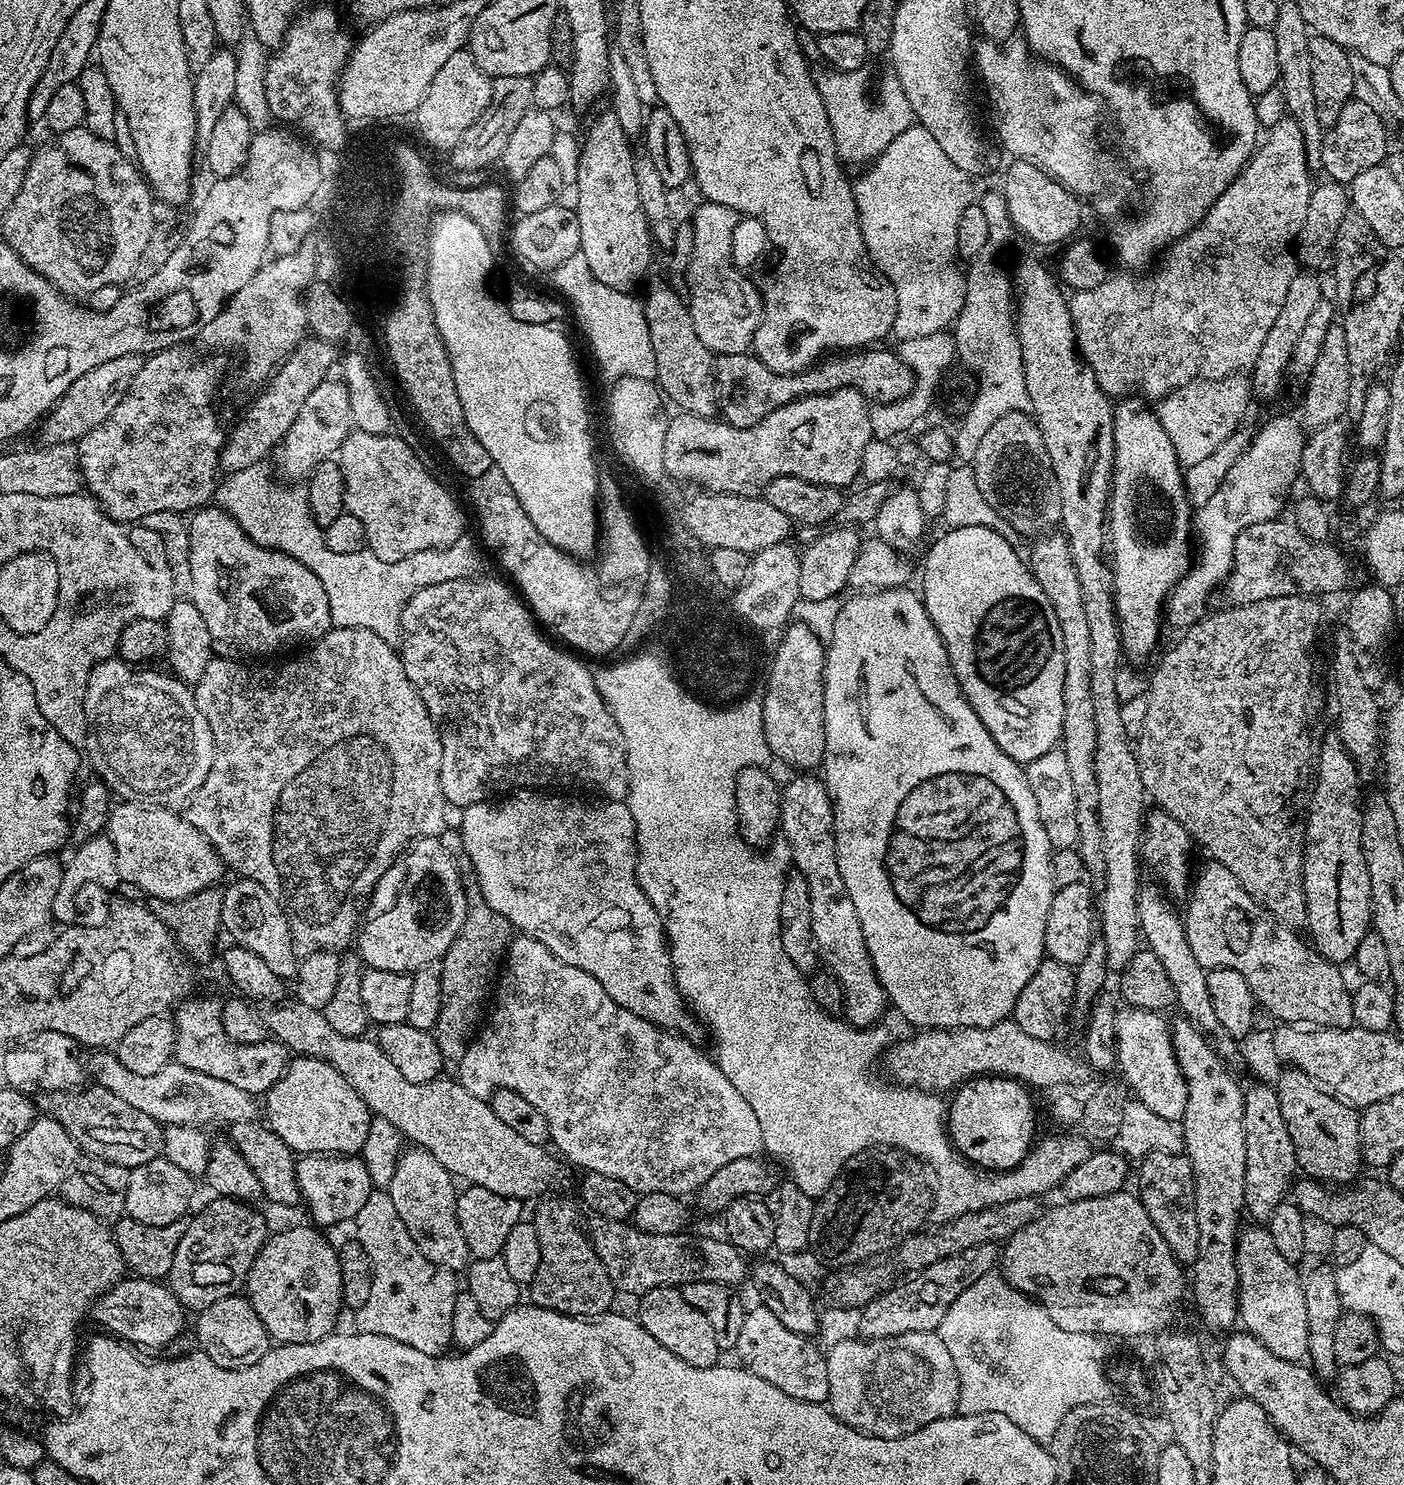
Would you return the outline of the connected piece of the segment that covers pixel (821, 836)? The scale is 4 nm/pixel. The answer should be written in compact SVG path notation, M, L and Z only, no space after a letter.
M796 774L792 781L783 785L780 794L780 827L782 839L792 851L792 864L795 871L806 878L806 886L810 886L810 918L812 922L812 942L816 946L819 963L827 971L838 978L844 991L846 1019L855 1028L871 1028L886 1009L884 987L874 970L874 962L866 950L866 938L862 938L862 922L858 922L858 910L854 910L854 902L850 902L850 894L846 894L846 882L842 882L842 870L838 870L838 854L836 853L836 835L832 821L832 799L824 787L823 779L812 774Z

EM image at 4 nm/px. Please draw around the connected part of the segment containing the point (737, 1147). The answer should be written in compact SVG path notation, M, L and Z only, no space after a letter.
M523 934L517 935L508 946L508 954L504 957L502 971L498 976L498 987L494 992L494 1004L496 1009L487 1017L486 1023L479 1029L478 1035L473 1039L471 1046L466 1050L466 1058L462 1058L458 1069L458 1079L460 1085L470 1094L478 1098L488 1100L496 1093L497 1088L514 1090L522 1094L542 1114L546 1114L546 1122L550 1122L550 1132L552 1134L551 1143L556 1144L555 1151L569 1165L584 1168L585 1173L597 1172L606 1178L618 1178L618 1182L626 1182L630 1190L634 1190L640 1196L648 1194L670 1194L677 1197L687 1197L687 1192L695 1193L710 1178L710 1174L722 1170L726 1162L734 1162L734 1158L746 1158L747 1156L760 1156L764 1139L762 1138L762 1126L758 1126L758 1117L754 1110L750 1110L750 1102L734 1090L734 1085L730 1083L730 1078L722 1074L722 1070L716 1065L715 1059L711 1055L703 1056L694 1045L691 1039L683 1035L669 1032L667 1028L661 1028L659 1024L651 1024L646 1018L638 1018L638 1014L630 1014L586 970L578 970L578 966L570 966L570 962L562 962L542 942L538 942L533 936Z

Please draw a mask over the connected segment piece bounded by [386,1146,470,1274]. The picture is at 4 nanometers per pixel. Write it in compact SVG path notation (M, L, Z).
M409 1147L400 1154L386 1191L390 1194L390 1202L394 1202L398 1210L398 1218L406 1222L406 1230L410 1230L410 1238L414 1238L418 1250L422 1250L430 1262L454 1273L463 1273L470 1263L470 1253L462 1226L458 1226L458 1184L446 1166L442 1166L434 1154L425 1152L423 1148Z

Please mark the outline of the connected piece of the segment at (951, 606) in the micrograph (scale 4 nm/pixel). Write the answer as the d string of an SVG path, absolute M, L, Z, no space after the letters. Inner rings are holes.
M986 525L949 527L945 536L940 536L932 544L928 557L924 560L924 592L922 599L938 634L944 639L946 650L950 654L950 662L954 666L954 674L958 678L958 686L962 694L970 702L974 714L990 730L990 738L998 742L1000 749L1010 758L1014 758L1022 766L1026 766L1034 758L1042 758L1051 748L1060 744L1062 734L1062 682L1066 674L1066 654L1062 650L1062 630L1058 630L1058 618L1054 614L1054 606L1050 606L1050 598L1038 586L1032 569L1028 567L1025 557L1016 553L1016 548L998 532L995 527Z

